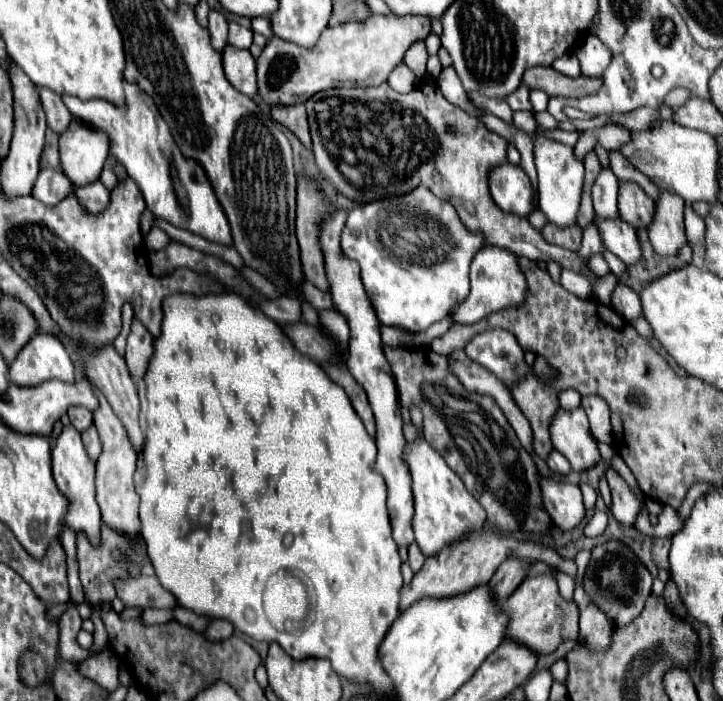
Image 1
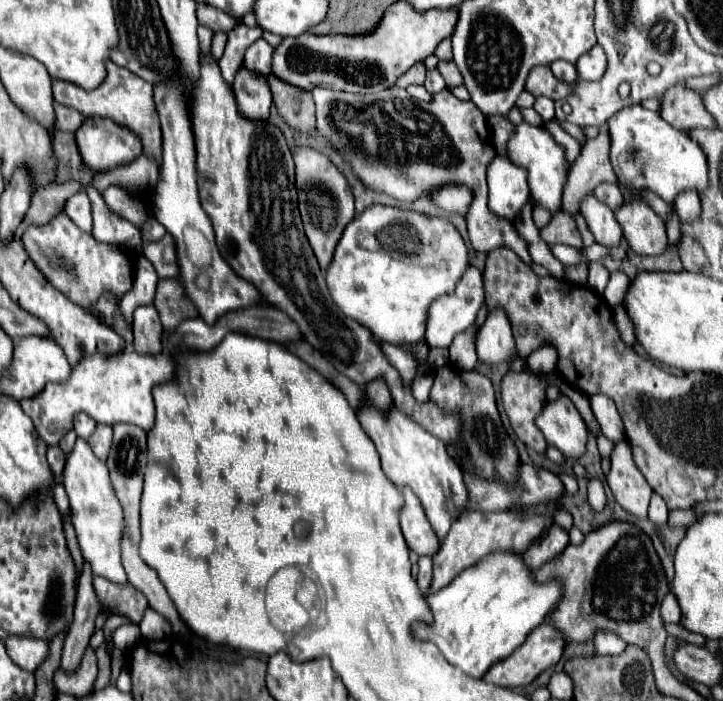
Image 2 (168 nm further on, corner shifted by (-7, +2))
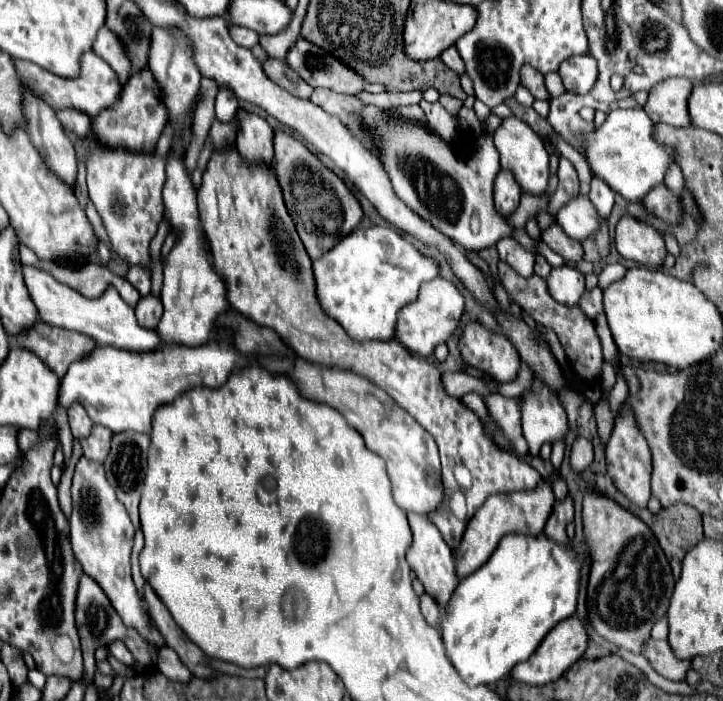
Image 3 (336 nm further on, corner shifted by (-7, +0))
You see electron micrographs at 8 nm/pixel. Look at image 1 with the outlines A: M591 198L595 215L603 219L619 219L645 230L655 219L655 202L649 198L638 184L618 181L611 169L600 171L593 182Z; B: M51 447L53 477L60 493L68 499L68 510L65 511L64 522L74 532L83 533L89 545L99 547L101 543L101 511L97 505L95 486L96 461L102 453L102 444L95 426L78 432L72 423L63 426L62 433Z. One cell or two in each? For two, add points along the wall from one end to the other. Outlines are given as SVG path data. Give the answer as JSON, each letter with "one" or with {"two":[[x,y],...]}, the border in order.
{"A":{"two":[[619,181],[617,193],[617,216],[619,218]]},"B":{"two":[[81,433],[82,445],[87,454],[95,461]]}}

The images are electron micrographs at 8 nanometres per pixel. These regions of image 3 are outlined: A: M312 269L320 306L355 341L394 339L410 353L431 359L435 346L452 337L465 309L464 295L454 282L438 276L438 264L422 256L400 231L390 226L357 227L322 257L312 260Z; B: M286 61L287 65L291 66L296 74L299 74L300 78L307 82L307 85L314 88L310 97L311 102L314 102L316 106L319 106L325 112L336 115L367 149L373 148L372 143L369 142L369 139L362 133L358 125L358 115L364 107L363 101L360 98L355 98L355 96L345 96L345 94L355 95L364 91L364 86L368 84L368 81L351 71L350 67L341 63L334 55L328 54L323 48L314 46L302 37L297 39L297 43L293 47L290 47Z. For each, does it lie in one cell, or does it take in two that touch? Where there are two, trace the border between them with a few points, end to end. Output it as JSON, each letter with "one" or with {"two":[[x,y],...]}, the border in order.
{"A":{"two":[[438,276],[425,281],[419,287],[414,300],[397,313],[394,338]]},"B":{"two":[[314,88],[317,86],[326,87],[332,91],[344,94]]}}

